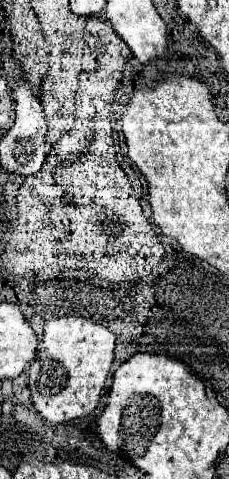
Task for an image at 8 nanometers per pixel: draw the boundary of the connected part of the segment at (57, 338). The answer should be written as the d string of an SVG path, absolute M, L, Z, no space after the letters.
M69 315L47 321L39 355L29 369L31 399L39 415L57 425L93 413L113 363L113 349L115 335L87 317Z

